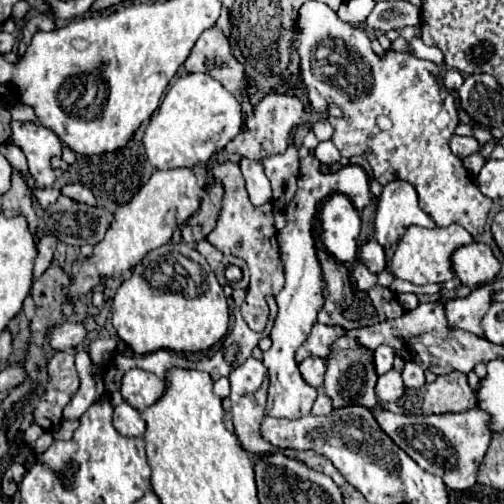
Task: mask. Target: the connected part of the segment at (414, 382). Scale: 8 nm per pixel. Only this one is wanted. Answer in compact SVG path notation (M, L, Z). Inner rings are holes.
M406 362L402 370L402 380L406 388L422 388L424 386L424 370L416 362Z

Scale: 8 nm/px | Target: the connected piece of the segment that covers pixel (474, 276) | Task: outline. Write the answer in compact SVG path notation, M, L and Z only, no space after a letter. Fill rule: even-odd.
M482 242L458 248L452 254L452 266L462 284L470 288L494 280L500 272L500 260L494 256L492 248Z

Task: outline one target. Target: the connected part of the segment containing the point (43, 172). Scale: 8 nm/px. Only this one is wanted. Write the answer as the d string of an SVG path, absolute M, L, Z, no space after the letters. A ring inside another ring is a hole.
M12 120L10 142L22 148L22 152L26 154L30 174L34 176L40 188L48 188L58 180L62 170L52 168L50 160L62 154L62 142L52 130L38 126L34 122Z

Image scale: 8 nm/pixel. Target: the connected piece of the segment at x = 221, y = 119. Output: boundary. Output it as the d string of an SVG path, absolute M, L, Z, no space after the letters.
M186 74L180 76L166 92L164 100L148 122L144 134L146 156L158 170L192 168L212 160L216 152L224 150L224 146L240 134L240 130L240 100L208 74Z

